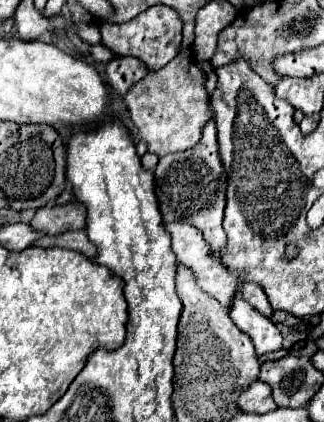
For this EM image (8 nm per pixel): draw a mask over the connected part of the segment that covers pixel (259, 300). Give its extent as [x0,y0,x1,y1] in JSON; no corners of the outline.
[241,284,273,318]

